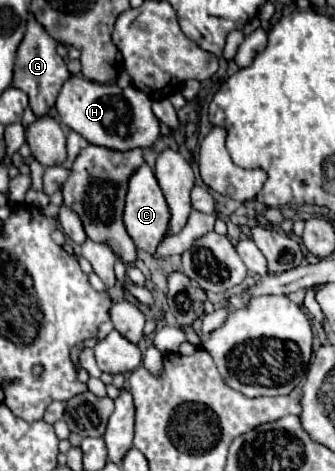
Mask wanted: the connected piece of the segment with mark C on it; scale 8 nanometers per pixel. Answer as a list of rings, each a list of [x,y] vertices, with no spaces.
[[[143,163],[139,167],[139,171],[129,179],[129,191],[127,191],[127,203],[125,203],[123,219],[125,219],[127,233],[131,235],[135,245],[141,251],[153,253],[157,249],[157,245],[161,243],[165,231],[167,231],[169,207],[167,207],[167,201],[163,197],[161,187],[159,187],[159,183],[157,183],[157,179],[155,179],[155,175],[153,175],[153,171],[149,169],[147,163]]]

